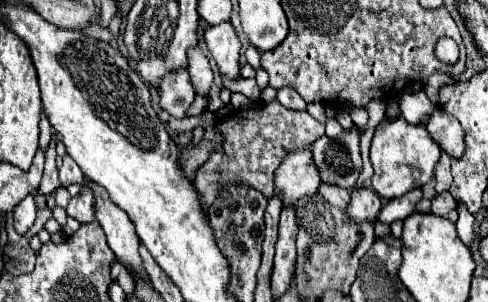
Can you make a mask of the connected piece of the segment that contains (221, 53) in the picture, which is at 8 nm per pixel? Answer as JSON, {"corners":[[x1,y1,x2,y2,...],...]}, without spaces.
{"corners":[[231,23,213,25,205,31,205,35,207,35,207,47,219,67,219,73,227,79,239,79,241,77,241,65,239,65,241,43]]}

